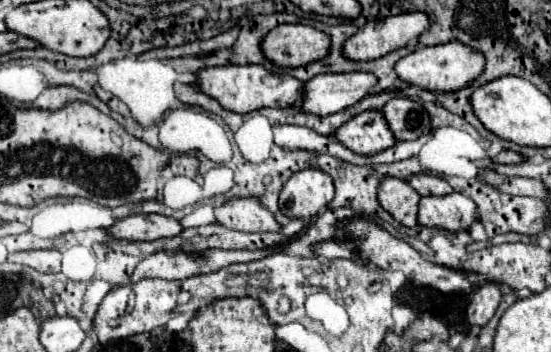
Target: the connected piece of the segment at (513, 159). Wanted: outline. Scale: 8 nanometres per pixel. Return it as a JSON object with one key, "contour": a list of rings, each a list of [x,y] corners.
{"contour":[[[502,150],[492,160],[494,162],[500,162],[500,164],[520,164],[520,162],[524,162],[524,156],[518,154],[518,152],[512,152],[512,150]]]}

